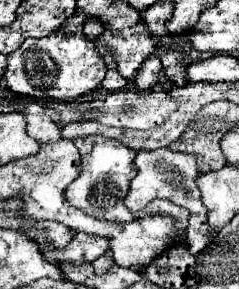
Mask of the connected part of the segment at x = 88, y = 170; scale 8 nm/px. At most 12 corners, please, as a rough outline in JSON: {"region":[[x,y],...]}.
{"region":[[104,136],[78,138],[80,176],[66,200],[114,222],[158,214],[186,230],[190,214],[168,200],[124,206],[136,152]]}

